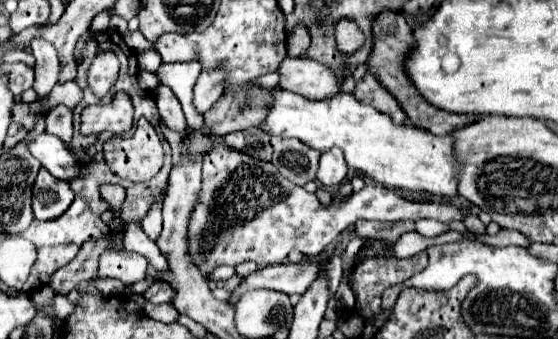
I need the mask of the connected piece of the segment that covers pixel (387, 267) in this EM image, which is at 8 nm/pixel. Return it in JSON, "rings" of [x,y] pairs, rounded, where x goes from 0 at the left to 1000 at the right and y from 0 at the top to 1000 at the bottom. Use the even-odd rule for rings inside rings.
{"rings":[[[754,740],[740,752],[737,764],[708,764],[708,758],[683,758],[676,764],[654,764],[647,782],[633,788],[633,799],[622,811],[629,847],[636,847],[640,864],[640,917],[654,941],[665,941],[679,906],[683,906],[683,870],[694,841],[722,835],[722,823],[733,823],[740,805],[751,805],[765,788],[765,746]]]}

